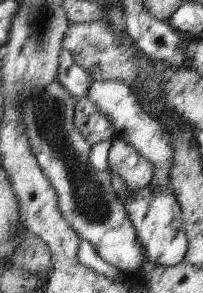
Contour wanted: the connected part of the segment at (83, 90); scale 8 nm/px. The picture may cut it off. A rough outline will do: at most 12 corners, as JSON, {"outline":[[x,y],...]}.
{"outline":[[67,49],[58,56],[59,81],[77,102],[95,78]]}

